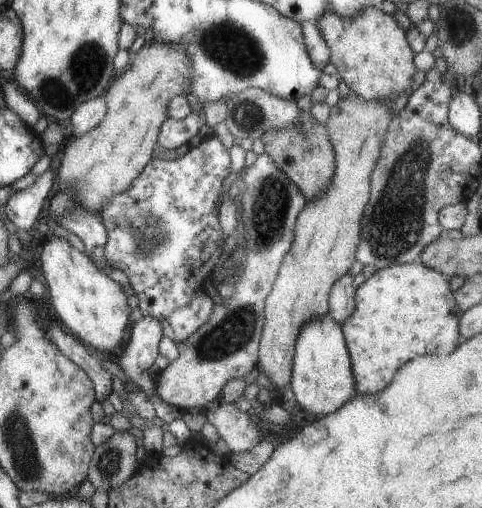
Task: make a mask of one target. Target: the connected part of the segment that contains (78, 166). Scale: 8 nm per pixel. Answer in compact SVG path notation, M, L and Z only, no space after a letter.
M156 38L133 55L132 62L104 93L107 109L102 122L66 144L56 172L55 191L74 186L74 202L100 215L114 194L120 194L146 168L157 147L160 127L168 118L168 102L190 93L190 58L182 46L166 46Z

